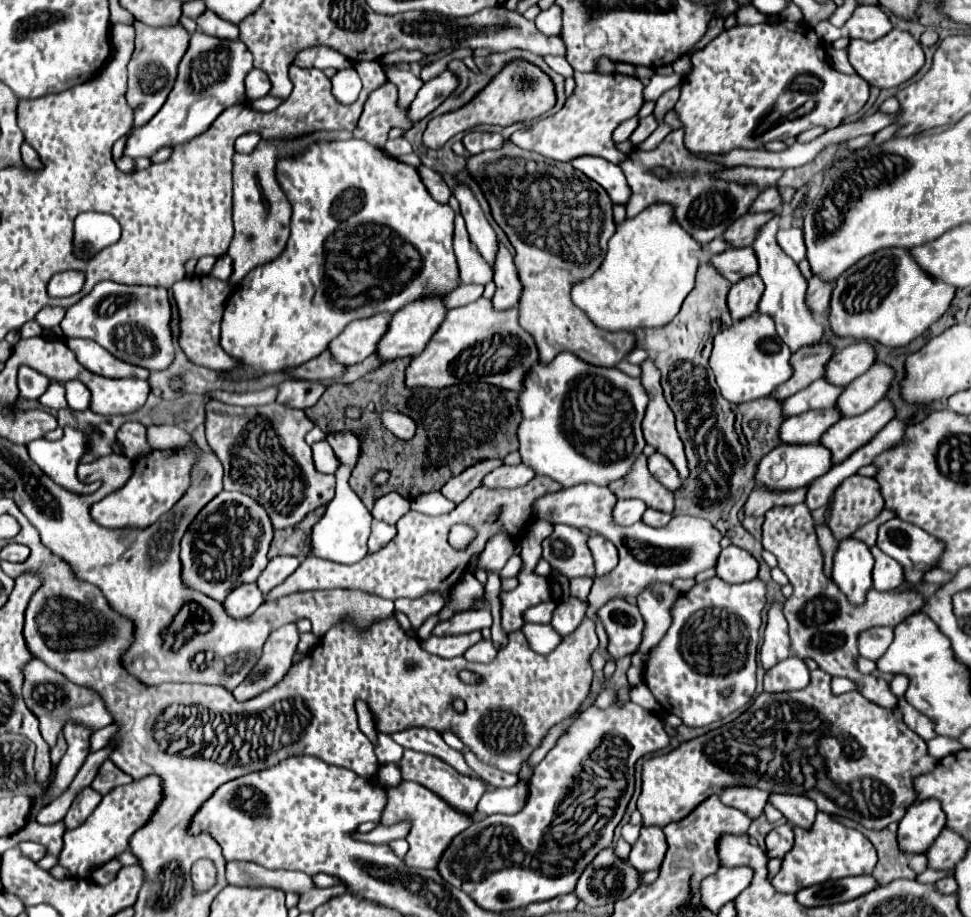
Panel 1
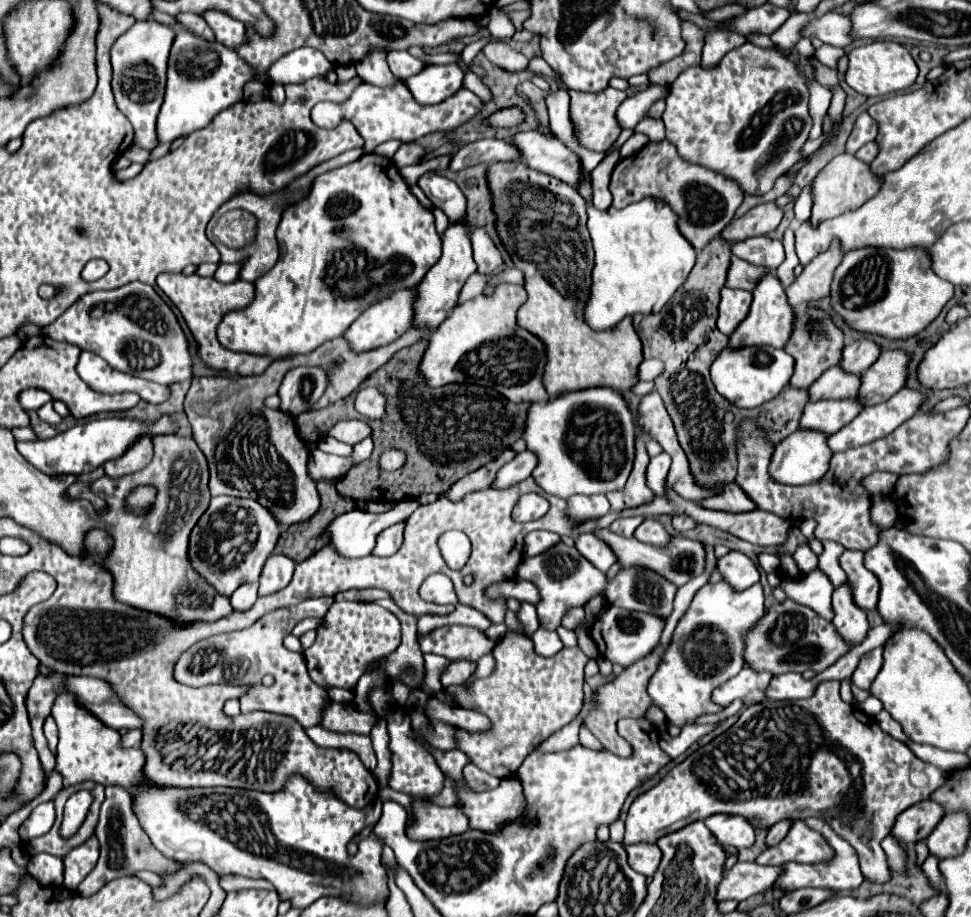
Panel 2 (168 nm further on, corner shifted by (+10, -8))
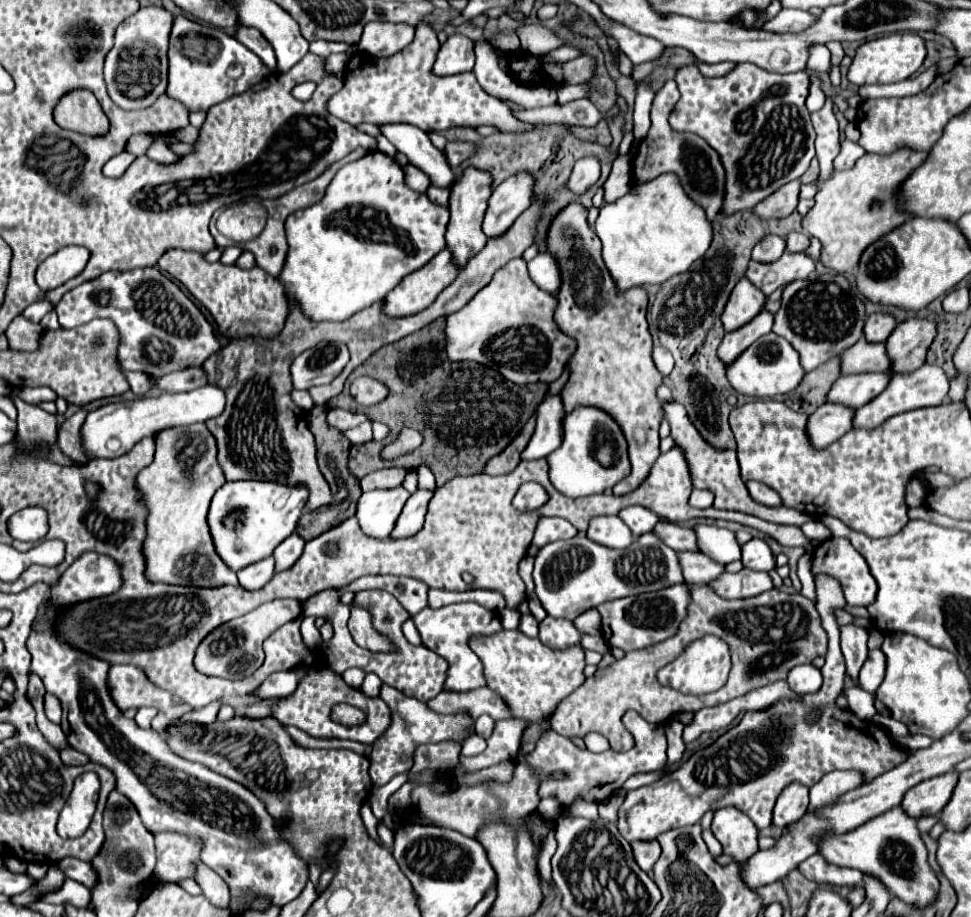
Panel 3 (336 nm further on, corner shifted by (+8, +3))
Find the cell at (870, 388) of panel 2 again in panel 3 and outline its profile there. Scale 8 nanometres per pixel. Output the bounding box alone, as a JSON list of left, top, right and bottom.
[887,319,937,373]

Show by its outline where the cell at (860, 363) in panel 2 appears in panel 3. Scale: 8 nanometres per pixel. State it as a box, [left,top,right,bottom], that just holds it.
[865,313,897,341]

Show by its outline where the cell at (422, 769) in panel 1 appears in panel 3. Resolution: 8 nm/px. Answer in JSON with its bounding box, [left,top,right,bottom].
[369,685,473,787]

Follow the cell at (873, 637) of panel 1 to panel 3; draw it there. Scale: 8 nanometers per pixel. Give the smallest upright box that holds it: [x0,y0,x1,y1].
[859,649,885,695]

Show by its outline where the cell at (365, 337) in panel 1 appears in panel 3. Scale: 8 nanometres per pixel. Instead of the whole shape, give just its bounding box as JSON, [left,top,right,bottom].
[385,247,459,317]

